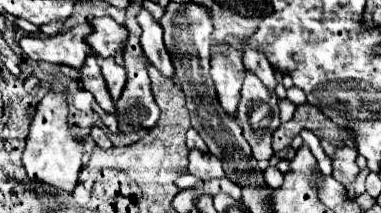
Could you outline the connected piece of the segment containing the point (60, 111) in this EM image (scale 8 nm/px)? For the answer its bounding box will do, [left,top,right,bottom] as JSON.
[22,93,84,193]

